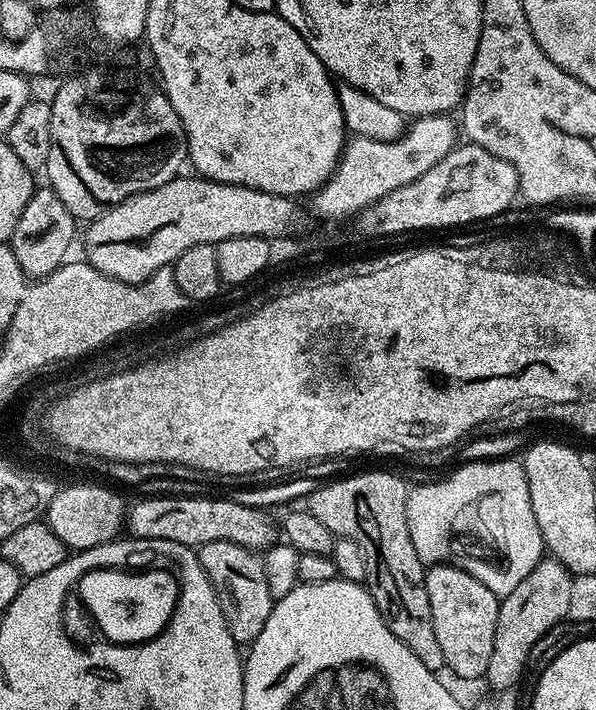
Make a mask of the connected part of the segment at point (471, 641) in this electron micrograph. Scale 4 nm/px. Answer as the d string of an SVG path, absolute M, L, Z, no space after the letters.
M452 562L431 565L424 573L424 585L426 586L426 594L430 598L430 614L434 618L434 638L438 638L438 647L442 650L442 658L444 659L444 668L452 671L454 675L461 676L464 680L476 680L487 677L488 667L490 666L490 654L494 650L494 626L498 626L498 610L500 609L500 600L490 590L486 590L486 586L482 586L482 582L478 582L478 578L471 576L463 566L452 565Z

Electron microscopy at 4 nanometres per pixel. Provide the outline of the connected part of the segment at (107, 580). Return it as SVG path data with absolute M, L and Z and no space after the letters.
M148 558L138 568L126 568L123 560L85 568L82 590L82 615L92 632L108 632L104 642L142 642L150 644L150 636L174 630L179 611L179 600L174 582L166 574L158 574L154 558Z

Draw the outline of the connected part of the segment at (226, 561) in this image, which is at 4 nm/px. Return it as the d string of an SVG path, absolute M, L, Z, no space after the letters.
M206 542L196 553L202 570L206 570L206 578L210 578L214 586L214 594L218 594L218 606L222 606L222 618L226 618L234 642L237 646L251 645L258 634L262 634L262 626L266 626L274 603L270 586L266 586L263 555L246 546L238 546L238 542Z

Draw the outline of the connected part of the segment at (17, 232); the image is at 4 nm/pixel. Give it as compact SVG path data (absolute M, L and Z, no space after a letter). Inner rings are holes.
M50 186L37 187L22 210L22 215L15 226L14 234L9 240L9 247L15 255L20 269L29 279L44 279L54 269L59 268L67 259L67 252L74 240L77 221L63 205Z

